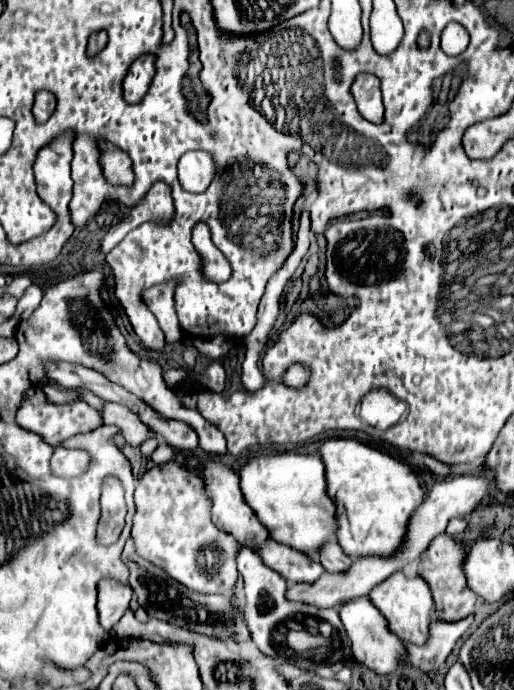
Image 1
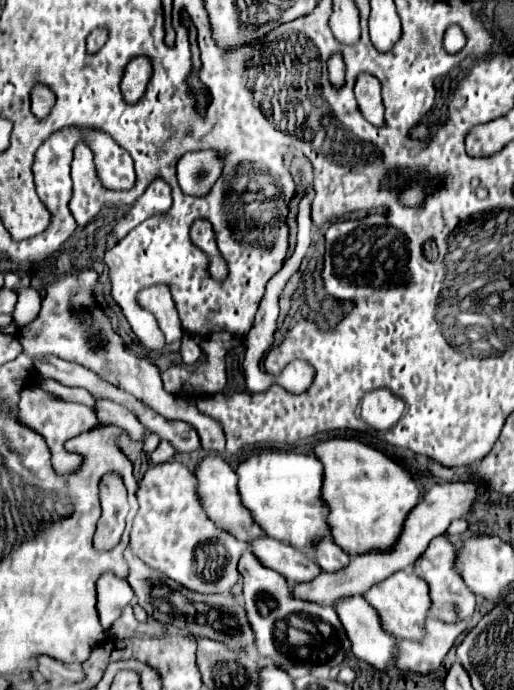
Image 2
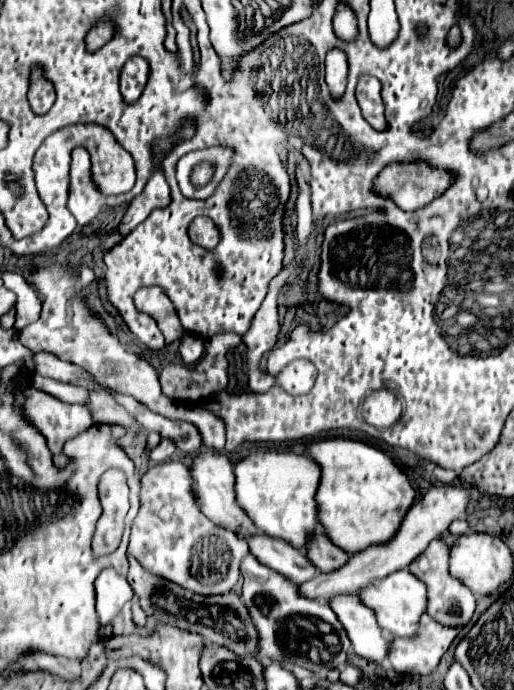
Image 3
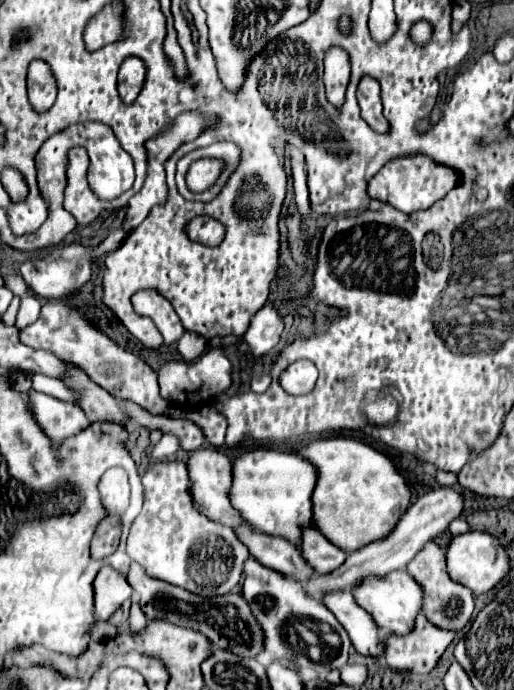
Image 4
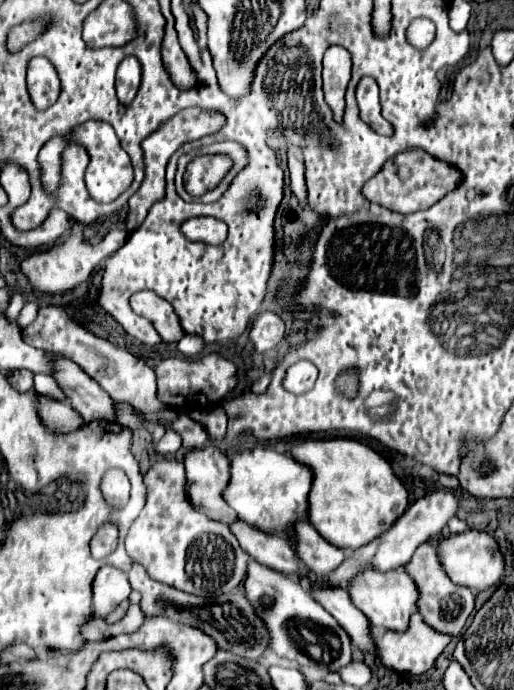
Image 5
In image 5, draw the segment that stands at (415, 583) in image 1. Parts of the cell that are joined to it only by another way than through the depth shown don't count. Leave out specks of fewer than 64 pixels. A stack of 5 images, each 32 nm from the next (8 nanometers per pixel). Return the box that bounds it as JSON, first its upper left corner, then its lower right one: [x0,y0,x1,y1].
[350,568,418,636]

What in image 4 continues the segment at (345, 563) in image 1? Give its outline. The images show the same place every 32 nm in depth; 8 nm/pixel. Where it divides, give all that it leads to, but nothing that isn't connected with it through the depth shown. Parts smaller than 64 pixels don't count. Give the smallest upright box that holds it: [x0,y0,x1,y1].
[302,528,346,574]

